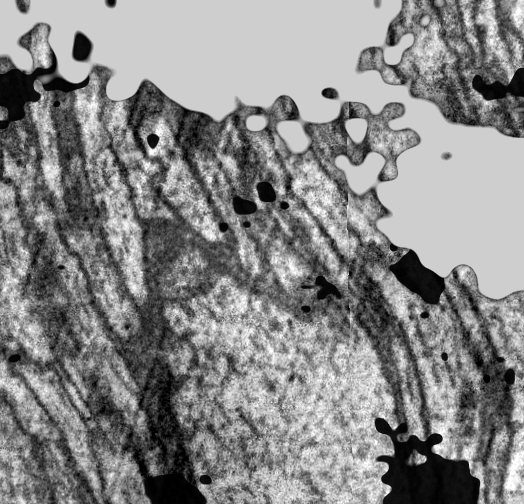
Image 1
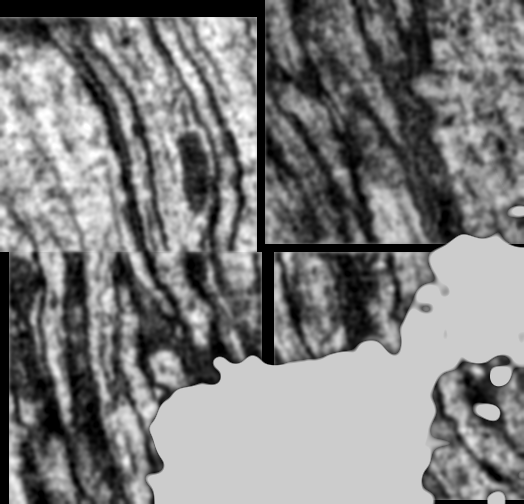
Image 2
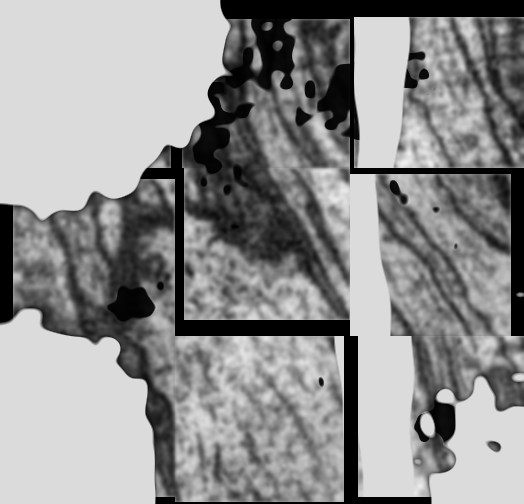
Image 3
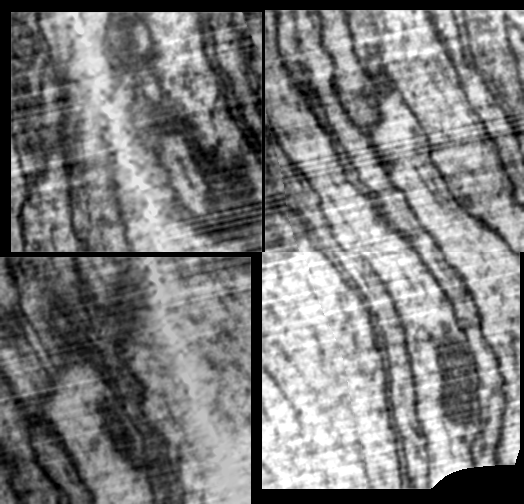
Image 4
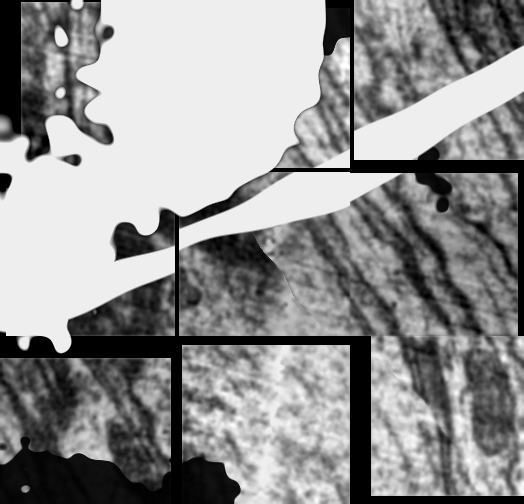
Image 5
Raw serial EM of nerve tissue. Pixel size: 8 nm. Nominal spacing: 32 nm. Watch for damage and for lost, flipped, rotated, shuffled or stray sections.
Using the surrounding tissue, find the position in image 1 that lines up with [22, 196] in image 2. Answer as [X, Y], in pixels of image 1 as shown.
[293, 460]

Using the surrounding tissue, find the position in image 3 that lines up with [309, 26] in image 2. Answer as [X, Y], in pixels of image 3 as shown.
[20, 287]

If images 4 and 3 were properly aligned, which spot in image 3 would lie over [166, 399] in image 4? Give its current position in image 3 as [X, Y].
[160, 367]

